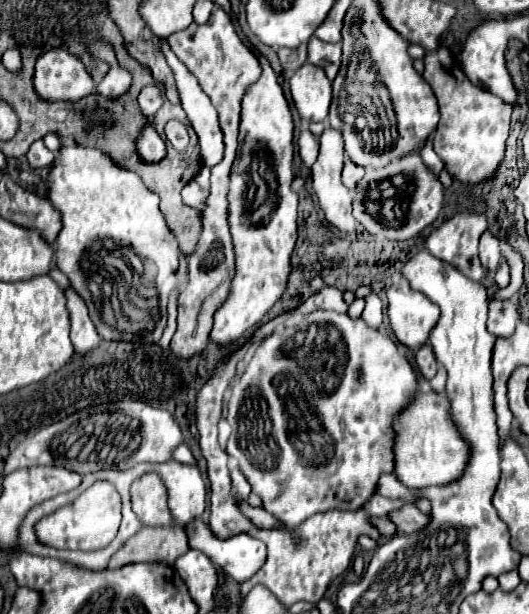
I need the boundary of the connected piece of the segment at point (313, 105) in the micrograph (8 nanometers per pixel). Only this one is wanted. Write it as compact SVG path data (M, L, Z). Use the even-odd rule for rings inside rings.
M305 63L291 77L291 95L295 107L305 121L323 121L331 103L331 81L323 67Z

